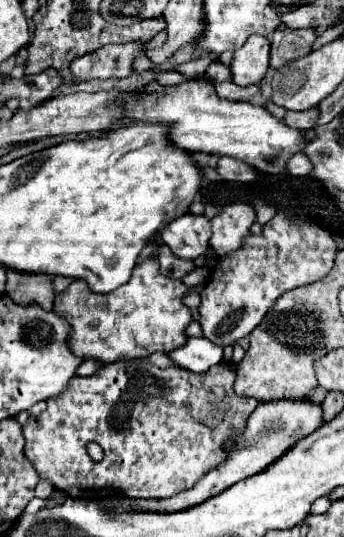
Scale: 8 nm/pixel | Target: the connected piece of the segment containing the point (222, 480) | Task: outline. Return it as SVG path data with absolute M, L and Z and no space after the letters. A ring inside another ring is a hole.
M268 401L268 403L260 403L256 407L256 413L252 413L248 417L246 431L240 435L240 439L226 443L226 445L232 445L232 449L228 449L228 461L222 463L220 467L216 467L214 471L206 473L192 489L188 489L176 497L168 497L168 499L134 499L134 503L130 503L130 499L126 499L120 505L114 505L110 499L104 499L102 505L106 509L118 509L118 511L130 511L130 509L140 511L140 509L144 509L144 511L172 513L178 509L188 509L192 505L198 505L200 501L206 501L206 499L218 495L220 491L228 489L230 485L238 483L240 479L262 471L272 461L276 461L280 455L284 455L294 441L306 437L308 433L312 433L320 425L322 425L322 409L314 401Z

